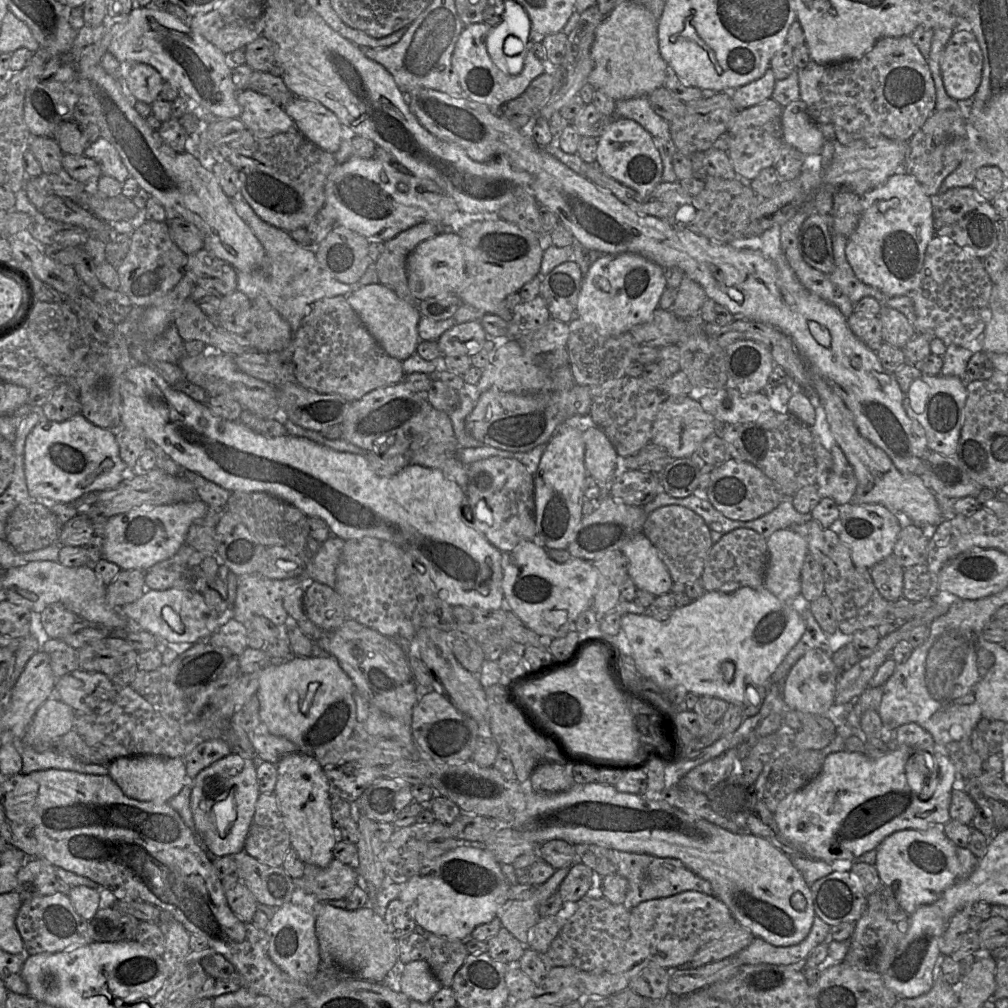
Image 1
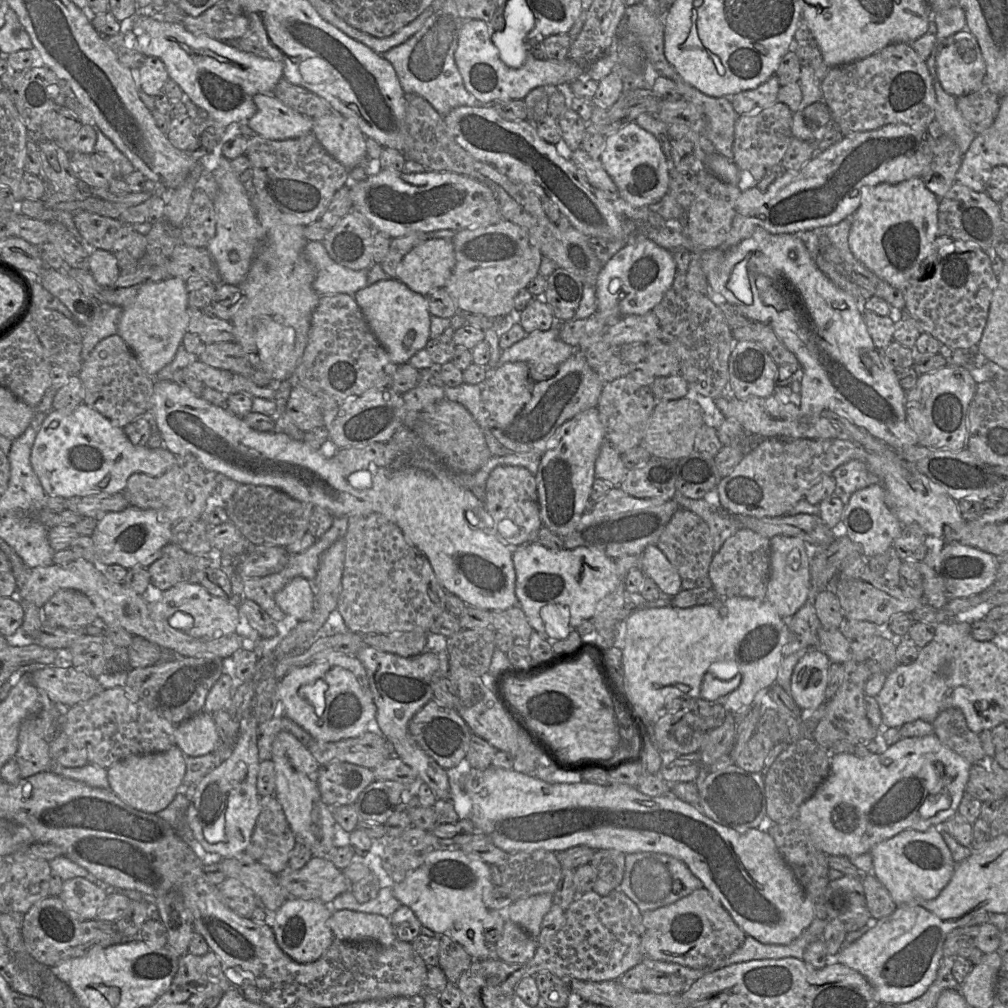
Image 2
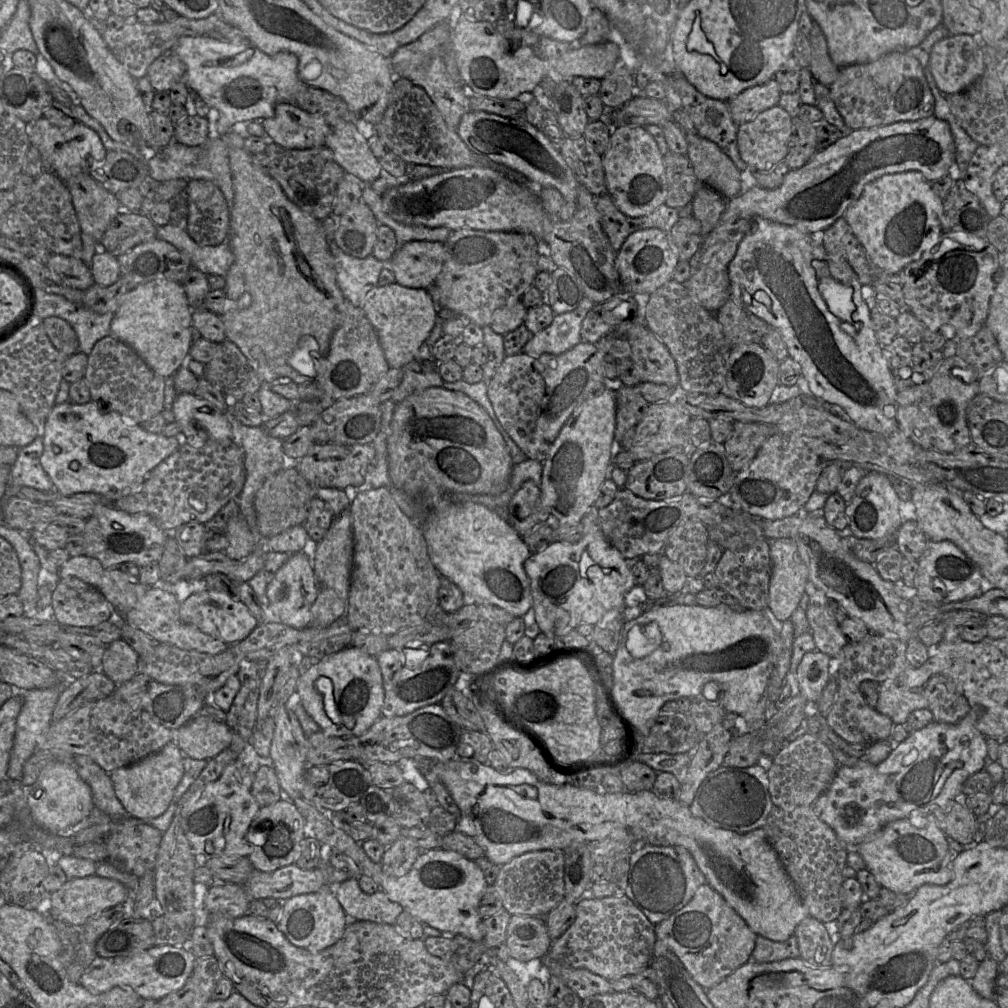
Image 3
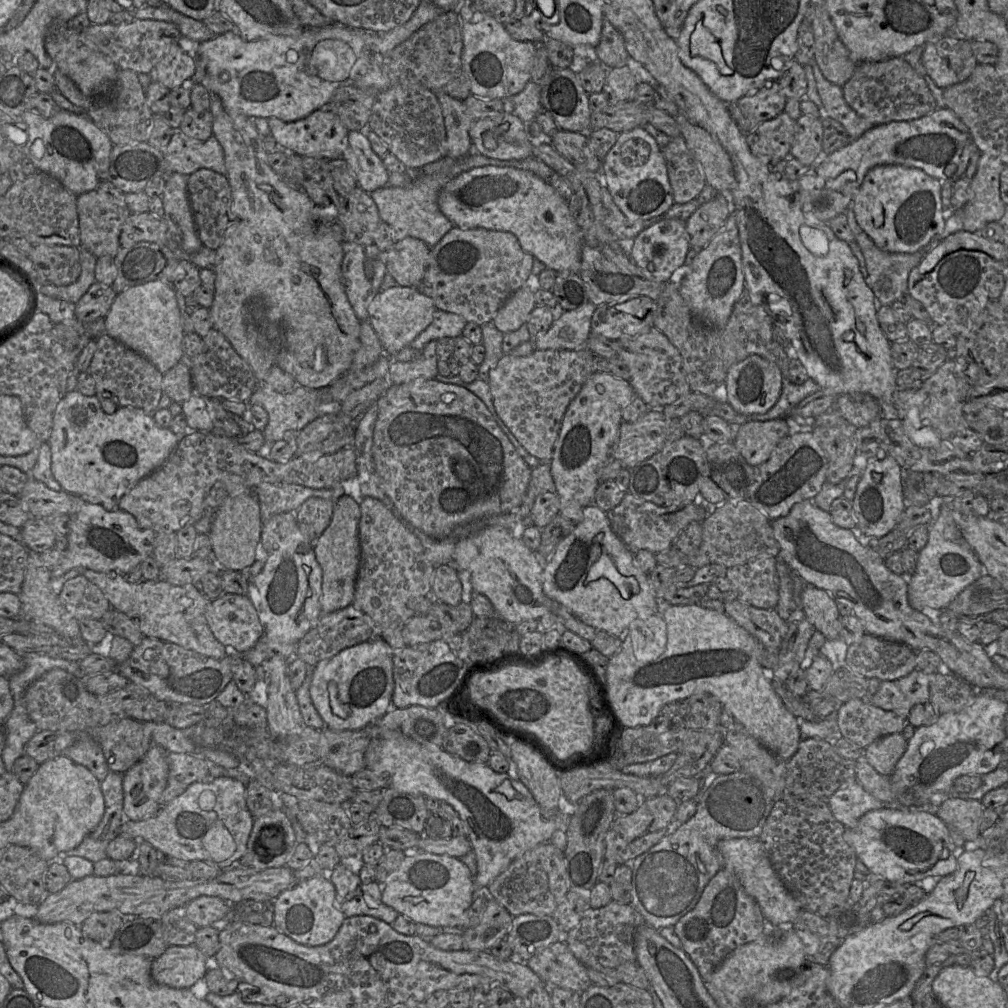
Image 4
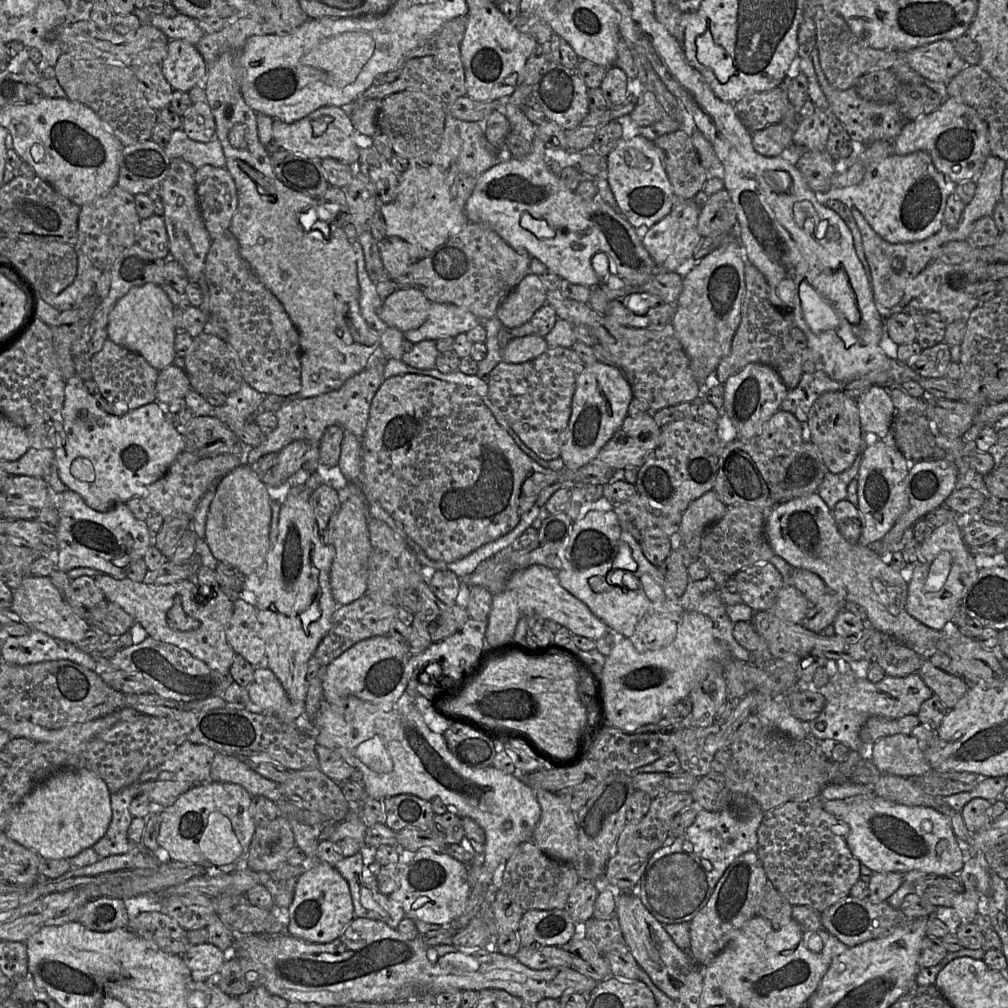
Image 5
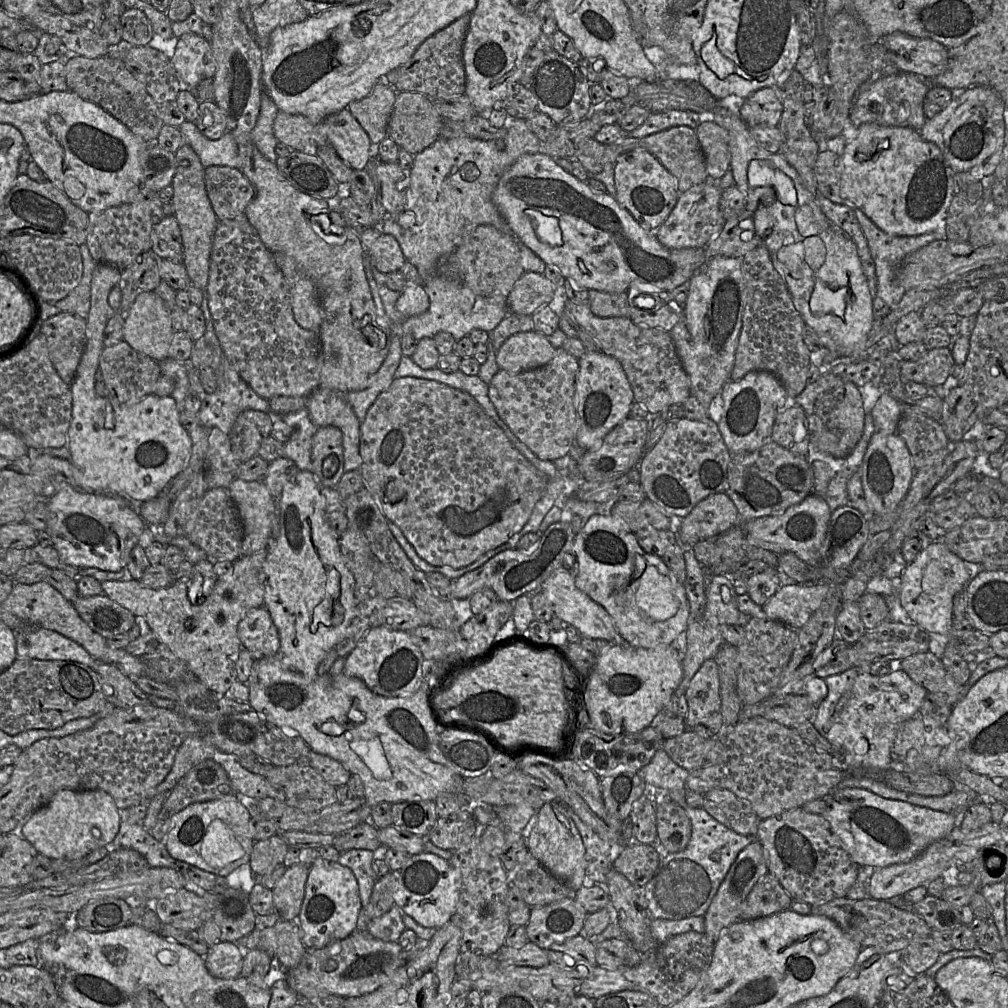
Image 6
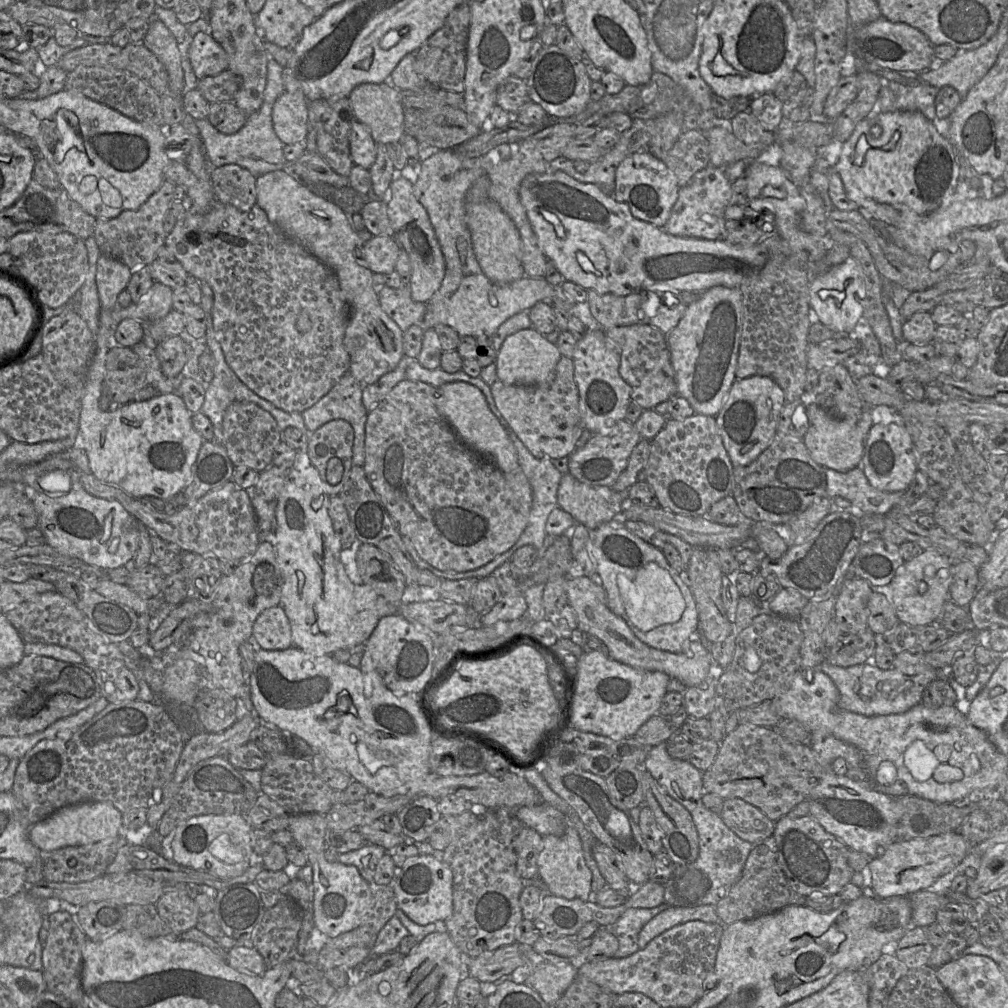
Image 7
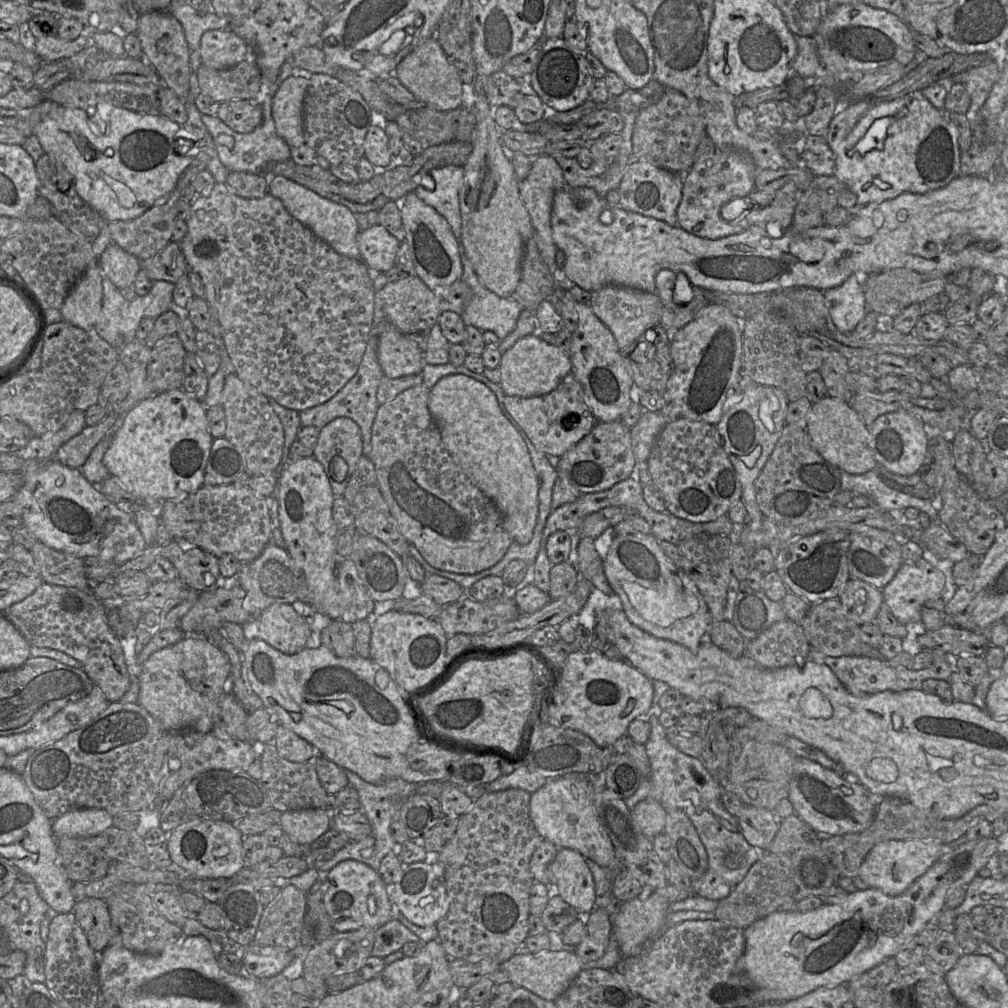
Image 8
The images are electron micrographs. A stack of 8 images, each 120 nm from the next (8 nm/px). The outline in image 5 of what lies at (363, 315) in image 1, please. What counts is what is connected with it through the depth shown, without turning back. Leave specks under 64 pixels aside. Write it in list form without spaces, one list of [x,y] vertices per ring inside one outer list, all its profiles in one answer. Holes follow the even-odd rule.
[[[400,286],[384,301],[379,317],[401,332],[419,328],[428,318],[431,302],[419,290]]]

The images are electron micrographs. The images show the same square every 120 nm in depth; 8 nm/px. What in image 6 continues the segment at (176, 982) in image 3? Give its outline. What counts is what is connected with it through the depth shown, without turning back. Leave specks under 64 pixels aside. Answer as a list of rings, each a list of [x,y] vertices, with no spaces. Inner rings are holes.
[[[218,942],[204,956],[209,973],[216,978],[237,978],[241,975],[244,956],[236,944]]]

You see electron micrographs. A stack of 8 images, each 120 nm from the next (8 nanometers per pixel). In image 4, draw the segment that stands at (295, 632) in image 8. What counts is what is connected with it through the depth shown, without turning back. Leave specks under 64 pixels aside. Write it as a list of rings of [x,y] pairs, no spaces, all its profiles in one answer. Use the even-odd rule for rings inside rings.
[[[224,593],[211,600],[206,619],[215,638],[236,654],[252,649],[264,634],[257,611],[247,595]]]

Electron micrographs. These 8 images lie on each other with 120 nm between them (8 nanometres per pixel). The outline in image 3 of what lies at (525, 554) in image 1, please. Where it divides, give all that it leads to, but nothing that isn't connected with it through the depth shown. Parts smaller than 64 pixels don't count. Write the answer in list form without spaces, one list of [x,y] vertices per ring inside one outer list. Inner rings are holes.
[[[588,509],[582,517],[583,534],[578,542],[551,542],[524,562],[535,620],[546,635],[566,635],[580,625],[595,626],[611,610],[624,611],[625,595],[636,585],[627,559],[604,536],[598,510]]]

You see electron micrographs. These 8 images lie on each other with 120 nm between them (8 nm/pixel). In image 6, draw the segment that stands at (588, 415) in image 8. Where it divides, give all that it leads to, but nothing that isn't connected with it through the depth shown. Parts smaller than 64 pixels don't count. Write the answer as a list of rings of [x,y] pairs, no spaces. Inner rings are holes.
[[[562,347],[545,365],[518,373],[499,369],[488,384],[488,395],[500,418],[538,458],[553,461],[565,456],[578,428],[575,377],[579,361]]]

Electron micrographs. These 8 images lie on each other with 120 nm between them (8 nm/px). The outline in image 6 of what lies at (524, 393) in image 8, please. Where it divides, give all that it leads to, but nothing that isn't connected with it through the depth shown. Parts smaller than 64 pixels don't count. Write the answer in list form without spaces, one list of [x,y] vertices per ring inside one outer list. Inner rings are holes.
[[[535,330],[518,332],[497,350],[497,364],[500,369],[518,373],[547,364],[555,352],[547,336]]]

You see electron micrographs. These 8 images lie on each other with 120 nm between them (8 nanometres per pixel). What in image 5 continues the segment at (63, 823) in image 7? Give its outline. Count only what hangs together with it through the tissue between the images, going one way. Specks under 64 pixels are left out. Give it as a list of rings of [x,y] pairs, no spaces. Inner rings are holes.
[[[87,769],[62,770],[36,786],[14,807],[5,835],[45,859],[70,859],[92,848],[112,820],[111,793],[105,781]]]

